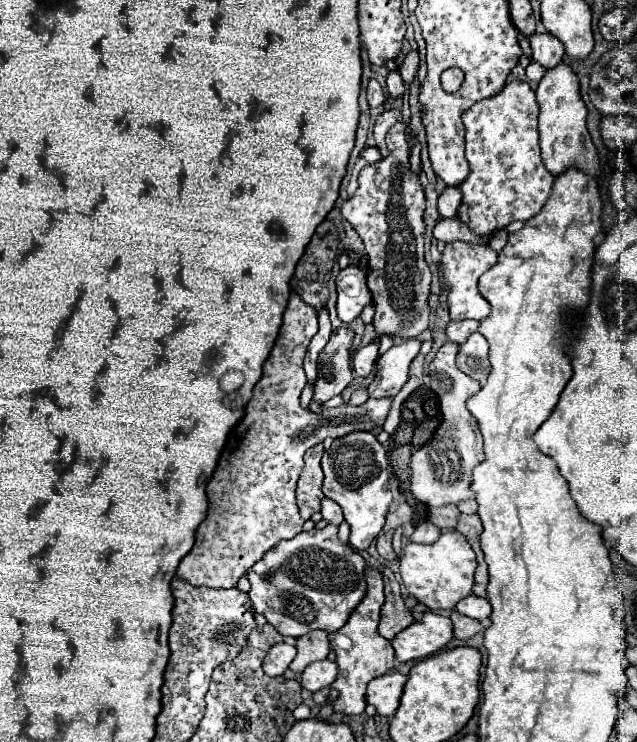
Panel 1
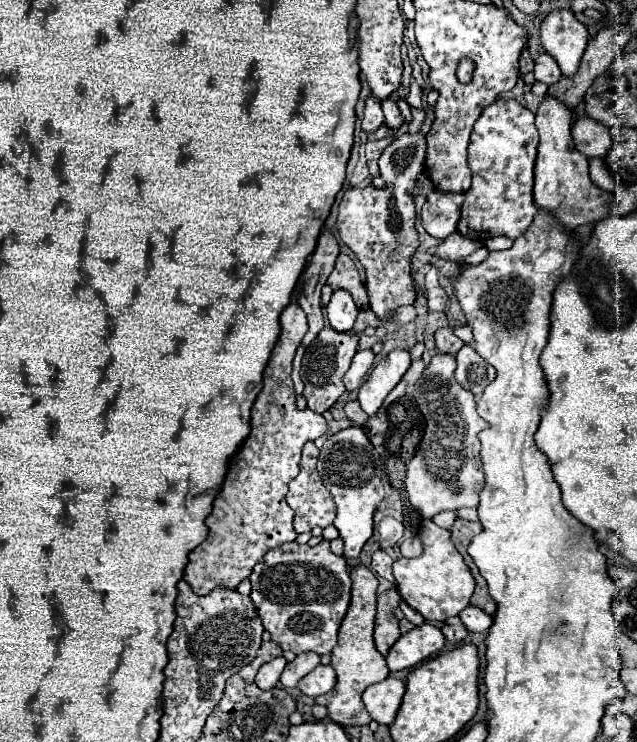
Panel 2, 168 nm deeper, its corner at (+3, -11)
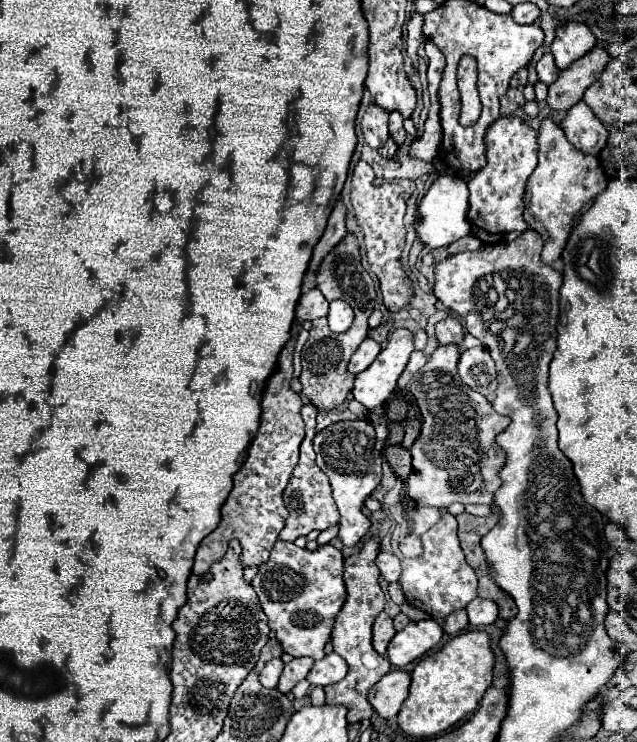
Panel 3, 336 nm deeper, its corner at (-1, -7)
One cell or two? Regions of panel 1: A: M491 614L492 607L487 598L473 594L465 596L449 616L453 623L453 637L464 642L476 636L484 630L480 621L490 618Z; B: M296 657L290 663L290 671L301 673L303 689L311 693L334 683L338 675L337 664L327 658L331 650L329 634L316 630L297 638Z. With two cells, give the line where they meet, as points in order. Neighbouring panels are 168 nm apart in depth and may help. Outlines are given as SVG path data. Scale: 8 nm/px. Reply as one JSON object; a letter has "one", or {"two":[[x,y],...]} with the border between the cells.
{"A":{"two":[[455,610],[467,616],[479,621]]},"B":{"two":[[327,658],[310,662],[301,673]]}}

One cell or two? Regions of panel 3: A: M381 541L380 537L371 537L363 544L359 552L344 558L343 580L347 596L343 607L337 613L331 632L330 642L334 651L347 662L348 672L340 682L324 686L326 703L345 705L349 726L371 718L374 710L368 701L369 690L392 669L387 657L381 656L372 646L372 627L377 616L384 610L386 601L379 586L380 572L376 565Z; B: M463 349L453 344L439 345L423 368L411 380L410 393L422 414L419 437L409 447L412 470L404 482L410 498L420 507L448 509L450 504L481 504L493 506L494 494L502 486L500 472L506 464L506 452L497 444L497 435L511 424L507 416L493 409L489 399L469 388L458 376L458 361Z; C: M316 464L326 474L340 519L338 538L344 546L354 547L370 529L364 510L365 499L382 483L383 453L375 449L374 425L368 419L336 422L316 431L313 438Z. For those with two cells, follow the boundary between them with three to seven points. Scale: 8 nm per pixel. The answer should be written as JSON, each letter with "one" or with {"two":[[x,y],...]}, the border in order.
{"A":"one","B":"one","C":"one"}

